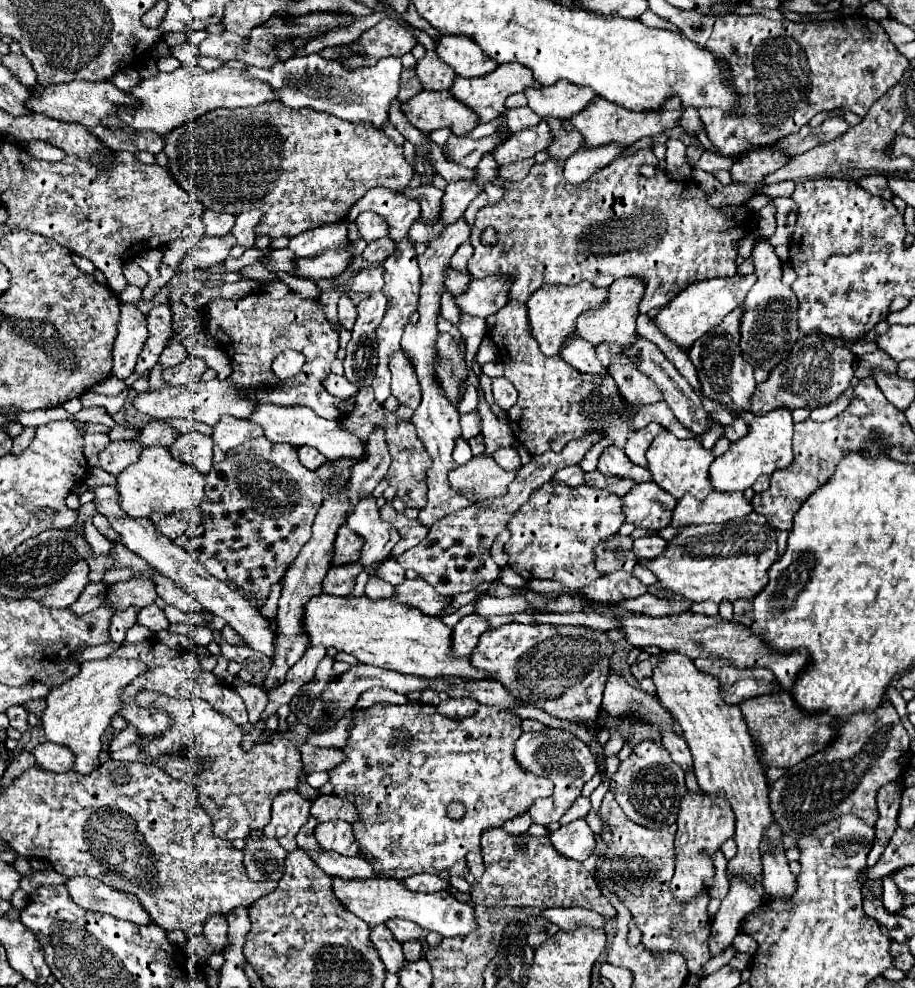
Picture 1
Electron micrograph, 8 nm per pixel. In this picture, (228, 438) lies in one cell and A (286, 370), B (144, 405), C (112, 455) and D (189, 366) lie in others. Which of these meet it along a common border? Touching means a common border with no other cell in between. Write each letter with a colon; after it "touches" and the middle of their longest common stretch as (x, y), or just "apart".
A: apart
B: touches (231, 416)
C: apart
D: apart

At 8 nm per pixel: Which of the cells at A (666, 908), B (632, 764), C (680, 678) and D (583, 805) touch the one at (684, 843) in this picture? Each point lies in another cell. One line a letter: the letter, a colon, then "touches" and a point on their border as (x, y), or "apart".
A: touches (673, 874)
B: touches (680, 806)
C: touches (728, 803)
D: apart

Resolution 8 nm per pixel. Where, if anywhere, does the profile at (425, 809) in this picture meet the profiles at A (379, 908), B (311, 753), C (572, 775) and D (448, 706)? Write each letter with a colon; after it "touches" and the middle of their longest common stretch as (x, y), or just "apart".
A: touches (389, 877)
B: touches (341, 759)
C: touches (531, 773)
D: touches (454, 718)

